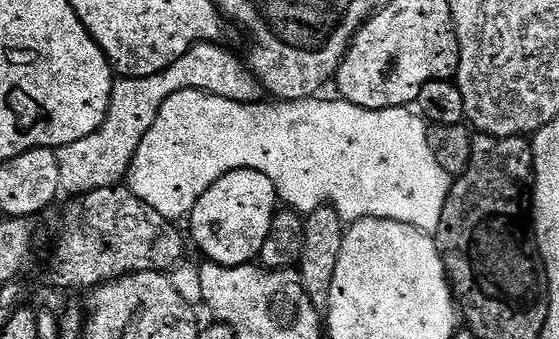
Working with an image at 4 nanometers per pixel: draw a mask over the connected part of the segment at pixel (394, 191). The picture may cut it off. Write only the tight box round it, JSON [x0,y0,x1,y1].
[128,91,448,233]

